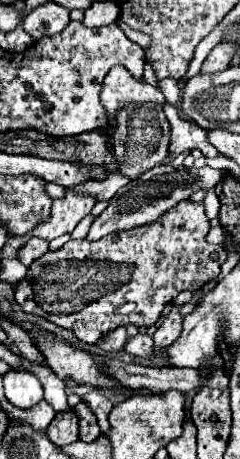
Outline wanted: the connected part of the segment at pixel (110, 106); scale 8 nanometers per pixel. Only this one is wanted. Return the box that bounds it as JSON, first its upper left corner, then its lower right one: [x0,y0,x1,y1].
[101,66,165,140]

